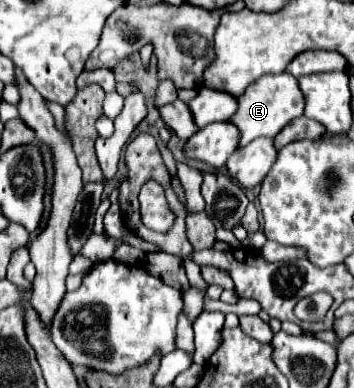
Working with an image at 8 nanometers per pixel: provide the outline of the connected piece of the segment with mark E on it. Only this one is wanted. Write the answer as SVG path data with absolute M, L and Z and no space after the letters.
M282 72L282 74L262 76L260 80L256 80L256 84L248 86L246 92L238 98L238 110L230 118L230 122L236 124L238 130L242 132L240 146L246 146L260 136L274 138L290 120L300 118L302 114L304 114L304 94L298 86L298 80L292 74Z

